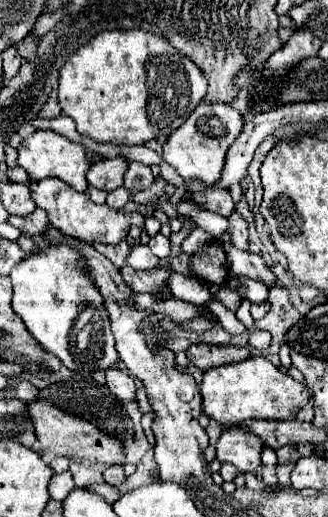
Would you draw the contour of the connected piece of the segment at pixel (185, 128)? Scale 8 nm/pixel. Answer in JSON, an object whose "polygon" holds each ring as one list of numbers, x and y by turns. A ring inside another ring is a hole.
{"polygon":[[202,102,196,106,196,110,188,116,188,120,178,126,164,144,162,158,176,168,176,172,190,180,202,180,206,184,214,184,222,176,226,152,232,146,232,142,240,136,244,130,244,120,238,110,234,110,230,104,220,102]]}

